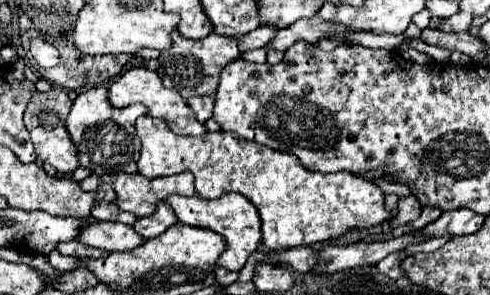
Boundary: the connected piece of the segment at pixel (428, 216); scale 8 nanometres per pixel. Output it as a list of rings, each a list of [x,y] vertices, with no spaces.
[[[427,206],[427,208],[423,208],[423,212],[421,212],[421,216],[419,216],[419,222],[415,224],[415,228],[417,230],[421,230],[421,228],[425,228],[429,222],[433,222],[437,216],[441,214],[441,210],[439,208],[431,208],[431,206]]]

